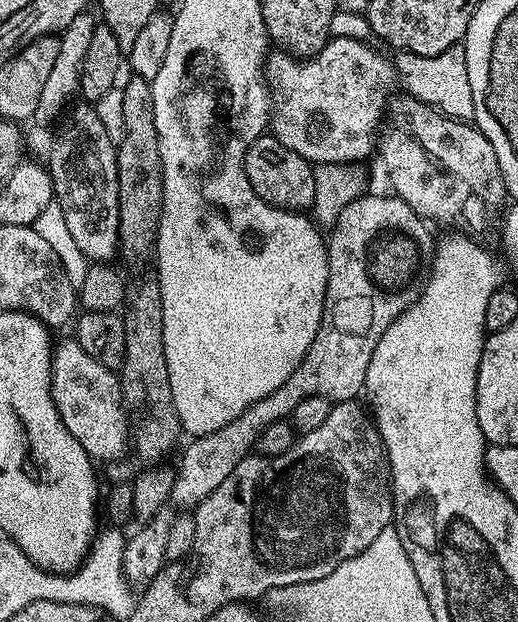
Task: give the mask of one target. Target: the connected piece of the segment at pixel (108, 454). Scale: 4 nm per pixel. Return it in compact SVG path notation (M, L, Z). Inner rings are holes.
M74 340L54 347L51 352L51 395L57 404L60 420L73 432L73 440L85 448L96 463L111 462L128 453L131 426L127 422L127 410L123 406L123 393L116 371L97 364L85 348Z

